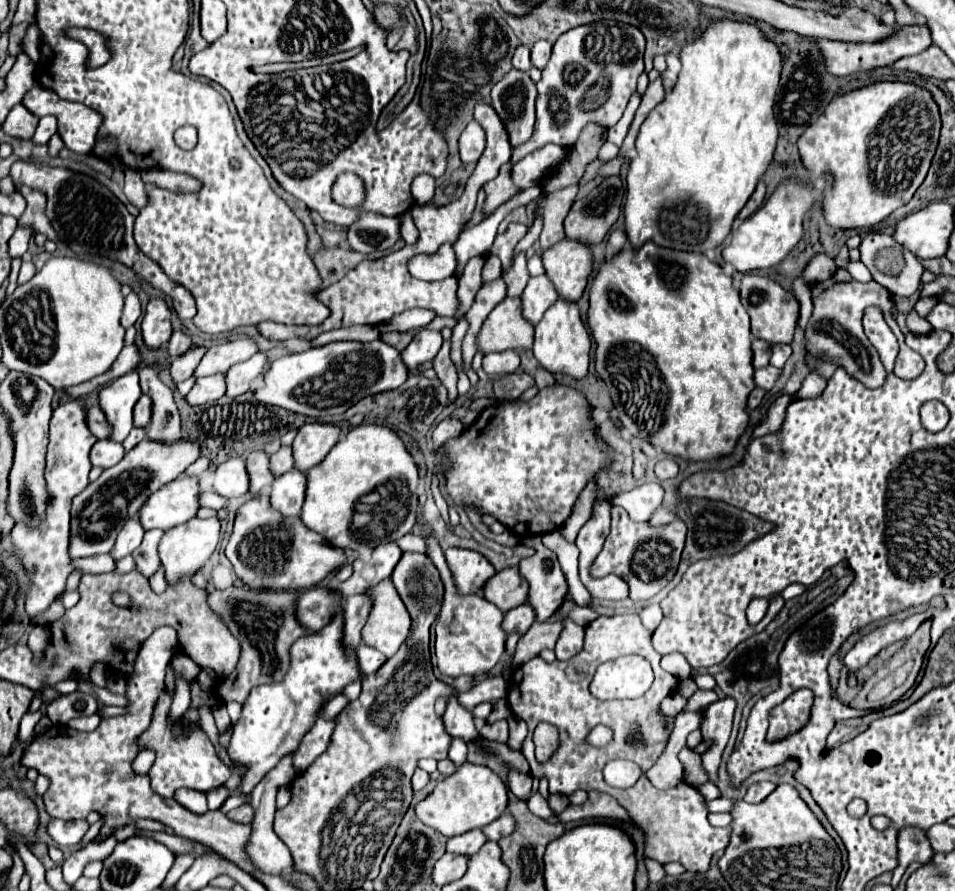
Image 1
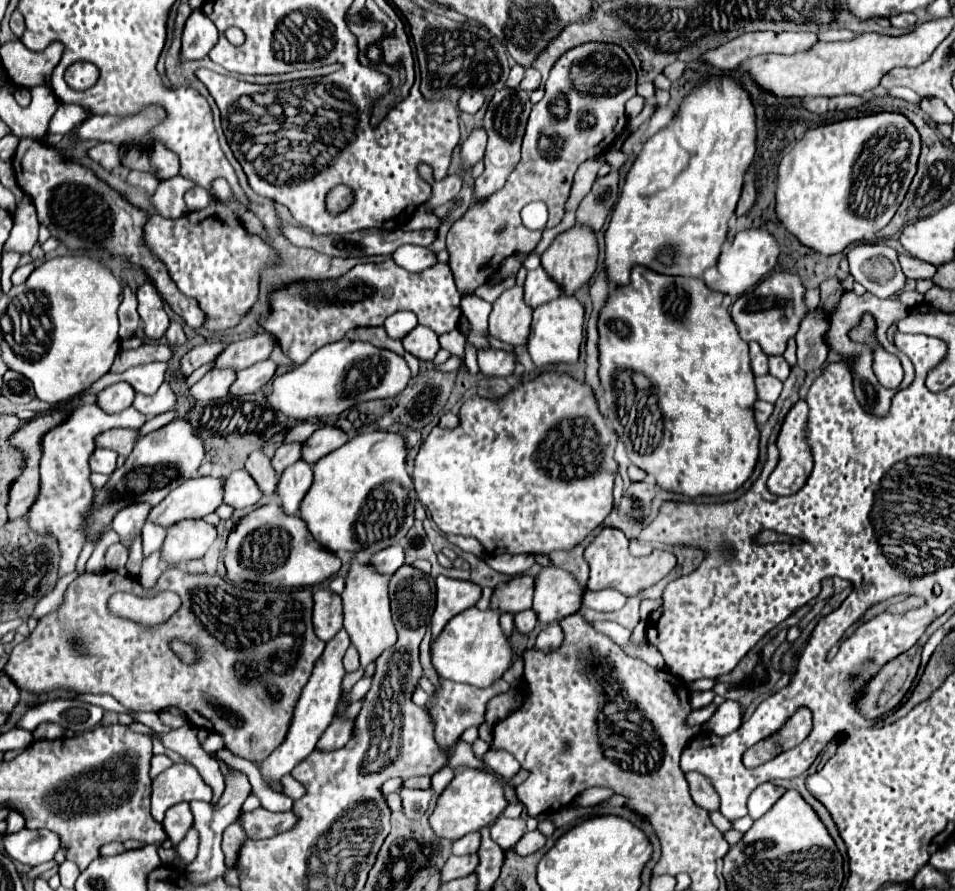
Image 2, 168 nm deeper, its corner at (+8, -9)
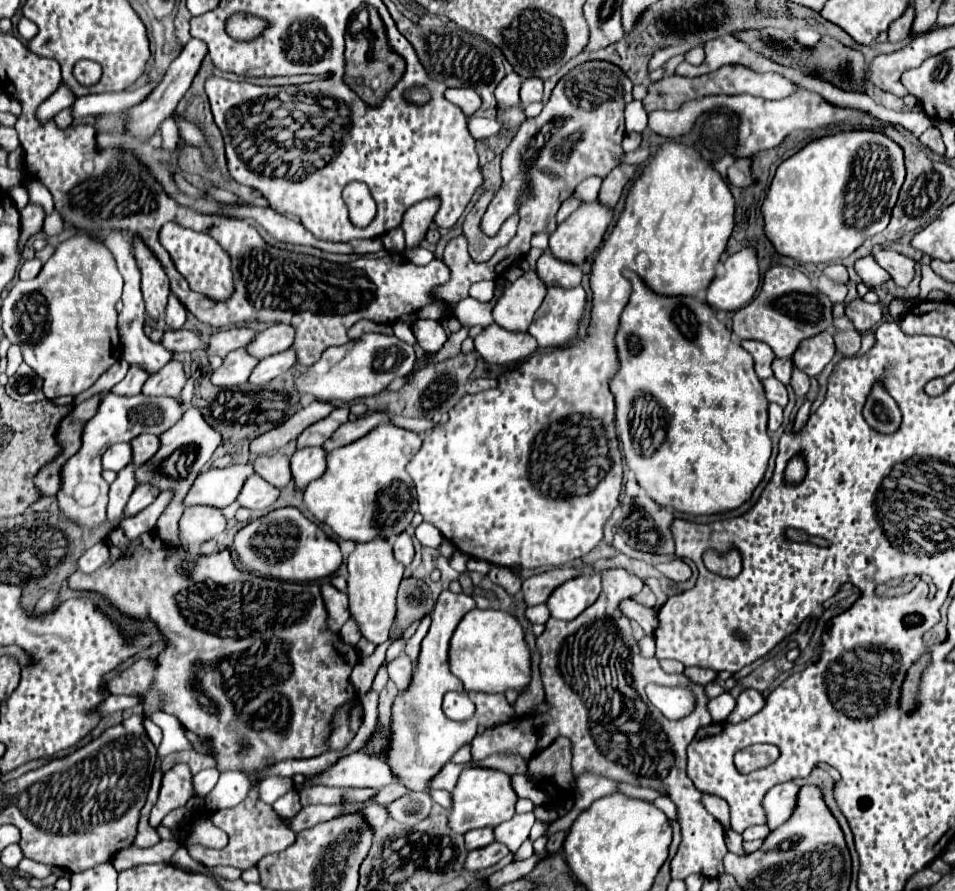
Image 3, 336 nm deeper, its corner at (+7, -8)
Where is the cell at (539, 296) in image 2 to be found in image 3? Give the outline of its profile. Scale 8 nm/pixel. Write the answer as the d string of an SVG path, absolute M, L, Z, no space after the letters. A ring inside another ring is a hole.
M544 252L536 264L538 276L546 282L546 286L578 286L582 280L580 266L570 262L560 262L550 252Z

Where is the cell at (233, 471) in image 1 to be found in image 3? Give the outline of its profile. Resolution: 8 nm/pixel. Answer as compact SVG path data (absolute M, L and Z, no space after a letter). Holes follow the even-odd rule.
M258 474L250 476L238 496L238 502L244 508L250 510L264 510L268 506L272 506L280 496L280 488L268 484L264 478L260 478Z

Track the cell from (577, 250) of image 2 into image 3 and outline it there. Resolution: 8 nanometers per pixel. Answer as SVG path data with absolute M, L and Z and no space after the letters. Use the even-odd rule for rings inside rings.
M584 202L578 210L574 210L556 230L554 234L550 234L550 252L564 260L564 262L574 262L574 264L584 264L586 256L592 256L598 246L604 240L604 234L612 222L612 210L602 206L600 202Z

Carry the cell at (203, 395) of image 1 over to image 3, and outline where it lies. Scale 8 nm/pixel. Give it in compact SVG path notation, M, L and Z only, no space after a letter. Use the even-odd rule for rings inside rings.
M238 348L232 350L226 358L224 364L214 370L212 374L212 384L216 386L238 386L248 382L254 366L258 364L258 358L254 358L252 354L248 354L246 348Z

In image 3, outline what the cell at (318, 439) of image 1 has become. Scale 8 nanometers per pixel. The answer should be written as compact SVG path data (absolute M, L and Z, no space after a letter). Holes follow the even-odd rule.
M372 412L366 416L360 416L358 420L348 420L346 424L342 424L326 442L324 442L324 450L332 452L334 448L352 444L354 440L366 436L370 430L374 430L378 424L390 422L390 414L388 412Z

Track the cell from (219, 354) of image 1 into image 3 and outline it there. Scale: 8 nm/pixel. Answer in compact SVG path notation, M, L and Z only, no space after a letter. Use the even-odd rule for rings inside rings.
M272 324L256 334L252 344L248 346L248 352L262 360L266 356L288 350L292 344L294 344L294 328L290 324Z

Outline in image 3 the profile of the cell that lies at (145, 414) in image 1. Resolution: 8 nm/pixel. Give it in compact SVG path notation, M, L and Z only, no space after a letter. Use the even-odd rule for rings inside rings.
M170 360L162 370L158 370L158 374L152 374L142 392L148 396L172 396L178 398L182 392L182 386L186 382L186 374L182 370L182 362L178 360Z

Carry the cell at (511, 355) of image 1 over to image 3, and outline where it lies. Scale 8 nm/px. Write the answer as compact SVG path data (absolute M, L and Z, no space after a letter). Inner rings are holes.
M498 324L486 326L474 340L474 346L486 362L500 366L518 364L538 350L538 344L530 334L502 330Z

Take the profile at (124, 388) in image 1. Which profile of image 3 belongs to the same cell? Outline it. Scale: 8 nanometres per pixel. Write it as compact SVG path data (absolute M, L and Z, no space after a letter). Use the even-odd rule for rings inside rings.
M130 366L126 378L124 378L122 382L118 382L118 384L112 388L112 392L114 392L114 394L124 394L124 396L140 394L146 378L148 378L146 370L142 370L140 366Z

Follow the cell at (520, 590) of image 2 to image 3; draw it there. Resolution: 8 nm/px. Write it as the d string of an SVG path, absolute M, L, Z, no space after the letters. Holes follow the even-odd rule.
M556 568L556 572L542 572L542 574L530 576L522 584L522 594L524 594L526 604L528 606L544 604L560 584L564 584L576 576L580 576L580 572L576 568Z

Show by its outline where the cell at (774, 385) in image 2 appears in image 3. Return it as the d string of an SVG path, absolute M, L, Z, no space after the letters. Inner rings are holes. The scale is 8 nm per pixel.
M772 376L772 378L766 378L766 380L762 380L762 384L764 384L764 390L766 390L766 398L768 398L770 402L776 402L776 404L780 404L782 408L788 404L786 386L784 386L782 382L778 382L778 380Z

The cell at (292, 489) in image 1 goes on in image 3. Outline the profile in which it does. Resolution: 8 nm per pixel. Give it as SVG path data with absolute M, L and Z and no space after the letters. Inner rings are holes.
M320 446L312 448L302 448L292 454L292 476L296 486L302 490L306 488L312 480L320 478L326 470L326 450Z

